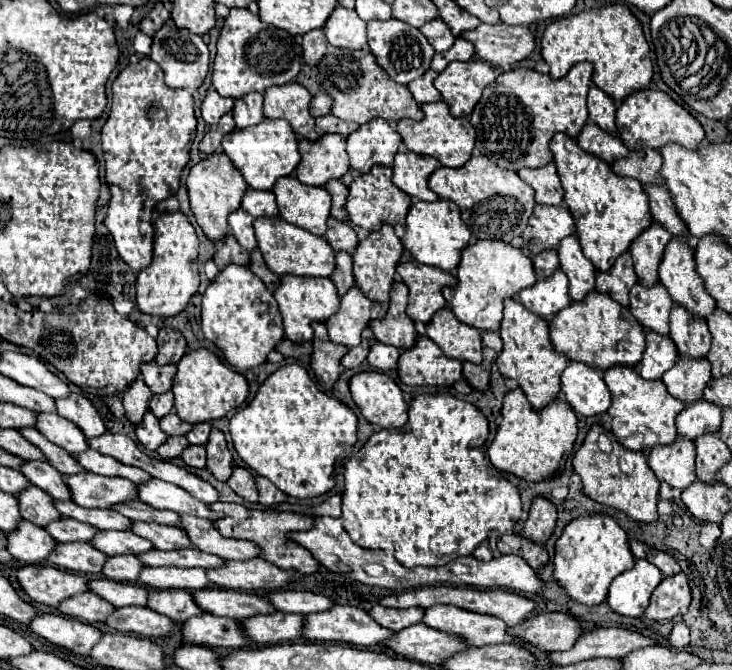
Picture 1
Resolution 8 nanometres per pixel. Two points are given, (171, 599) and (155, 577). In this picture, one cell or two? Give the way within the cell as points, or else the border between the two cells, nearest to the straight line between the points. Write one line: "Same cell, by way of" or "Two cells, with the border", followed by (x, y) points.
Two cells, with the border (153, 589), (180, 589), (192, 592)

